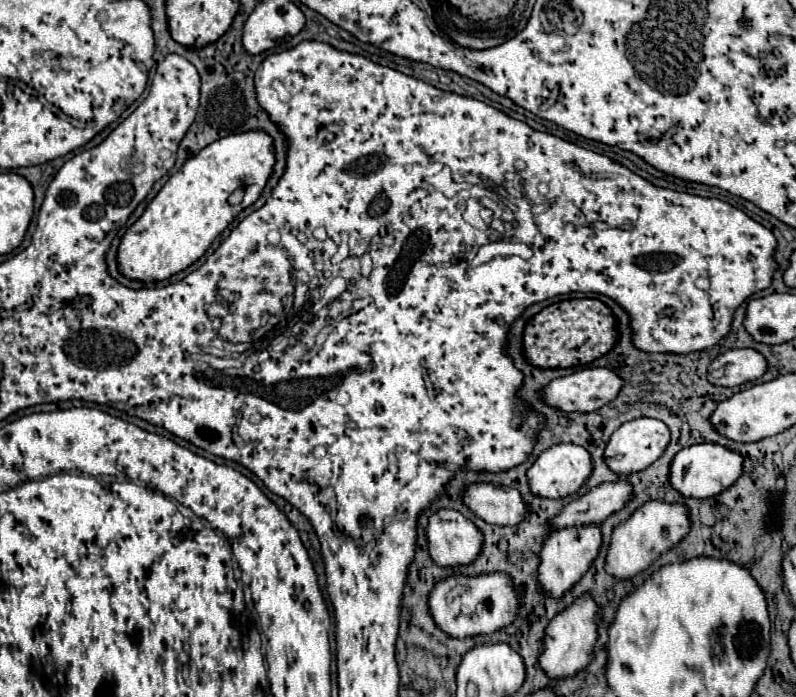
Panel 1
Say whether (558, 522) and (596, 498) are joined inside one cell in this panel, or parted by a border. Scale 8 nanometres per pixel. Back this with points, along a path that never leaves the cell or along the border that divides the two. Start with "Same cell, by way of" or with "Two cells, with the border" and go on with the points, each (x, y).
Same cell, by way of (589, 498)

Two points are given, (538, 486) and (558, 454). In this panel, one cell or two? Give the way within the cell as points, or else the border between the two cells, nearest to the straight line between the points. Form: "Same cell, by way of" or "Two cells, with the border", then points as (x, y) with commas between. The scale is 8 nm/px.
Same cell, by way of (549, 470)

